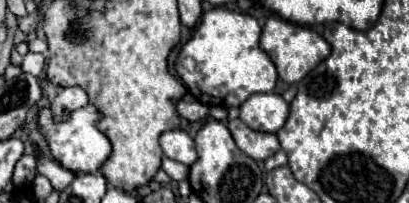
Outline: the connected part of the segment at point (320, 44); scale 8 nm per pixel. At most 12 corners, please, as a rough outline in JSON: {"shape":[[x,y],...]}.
{"shape":[[267,17],[261,49],[285,83],[331,53],[317,31]]}

